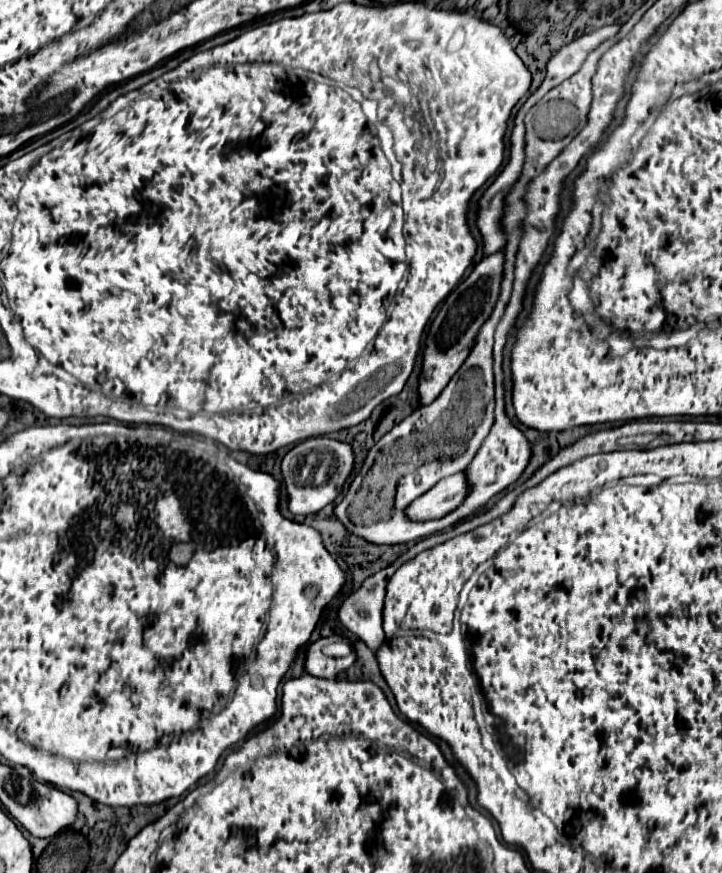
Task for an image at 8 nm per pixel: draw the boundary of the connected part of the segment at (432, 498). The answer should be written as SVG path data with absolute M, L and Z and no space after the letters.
M452 474L434 484L426 494L412 500L404 514L414 522L434 520L454 510L462 498L466 498L466 482L462 482L462 474Z

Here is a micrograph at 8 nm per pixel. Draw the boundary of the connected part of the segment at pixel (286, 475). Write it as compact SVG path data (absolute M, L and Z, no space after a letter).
M310 438L296 444L282 458L282 478L288 492L288 510L292 514L314 514L330 504L342 490L354 466L352 448L332 438Z

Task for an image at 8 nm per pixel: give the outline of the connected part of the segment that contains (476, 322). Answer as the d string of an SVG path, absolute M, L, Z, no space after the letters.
M496 252L482 262L474 266L470 276L462 280L450 296L444 300L442 308L438 310L436 318L430 324L430 330L424 340L424 352L422 352L422 372L418 376L418 402L420 406L426 406L438 398L438 394L446 388L450 378L456 374L456 370L462 366L466 356L470 354L474 346L474 334L478 334L478 326L486 322L486 318L492 314L494 302L498 300L500 282L502 282L502 264L504 264L504 252Z

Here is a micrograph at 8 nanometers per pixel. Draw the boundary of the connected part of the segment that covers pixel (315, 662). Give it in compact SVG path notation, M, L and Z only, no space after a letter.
M320 638L314 644L308 646L306 650L306 662L304 662L304 670L310 676L318 676L318 678L334 678L336 674L340 674L342 670L346 670L356 656L344 656L344 658L328 658L322 654L322 646L330 644L334 638Z

